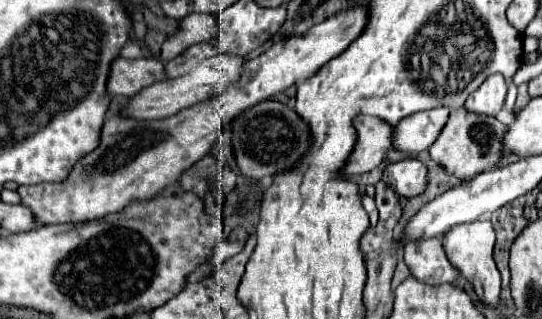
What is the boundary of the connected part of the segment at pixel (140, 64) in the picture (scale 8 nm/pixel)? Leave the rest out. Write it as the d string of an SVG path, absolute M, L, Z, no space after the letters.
M116 57L110 65L110 77L106 83L108 95L126 95L132 97L140 89L164 81L164 65L158 59L152 57L140 57L140 59L124 59Z

